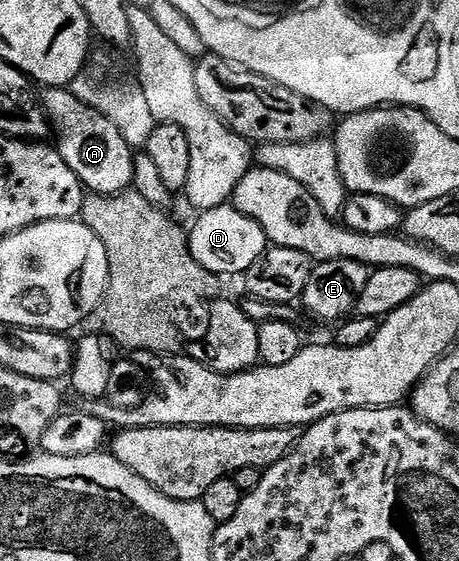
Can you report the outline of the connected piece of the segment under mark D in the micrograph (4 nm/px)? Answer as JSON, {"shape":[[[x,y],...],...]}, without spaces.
{"shape":[[[232,205],[208,209],[197,216],[194,228],[189,228],[188,238],[192,257],[213,275],[245,276],[247,269],[266,252],[268,240],[264,229],[252,217],[235,209]]]}

